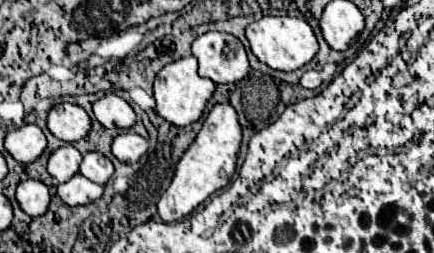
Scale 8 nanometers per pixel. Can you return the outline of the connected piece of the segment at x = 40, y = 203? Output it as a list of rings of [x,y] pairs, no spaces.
[[[24,180],[16,188],[16,200],[26,214],[42,216],[50,204],[48,186],[40,180]]]

